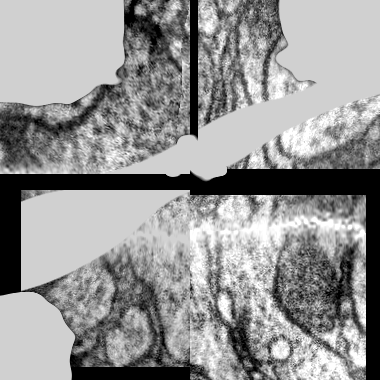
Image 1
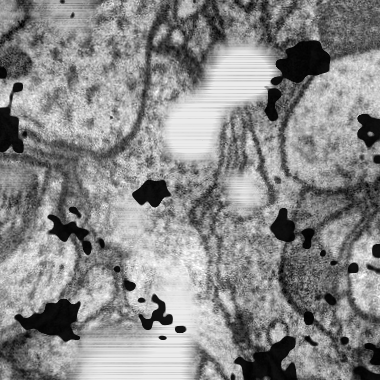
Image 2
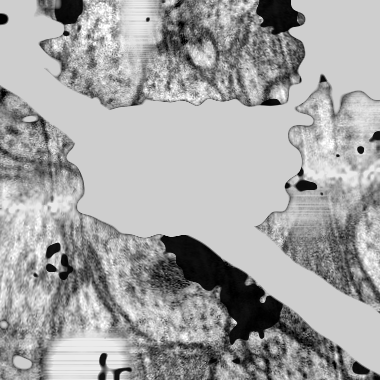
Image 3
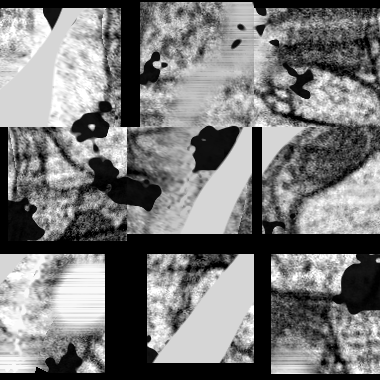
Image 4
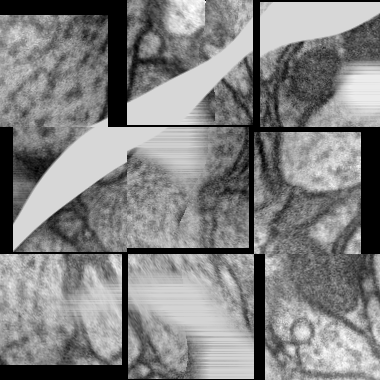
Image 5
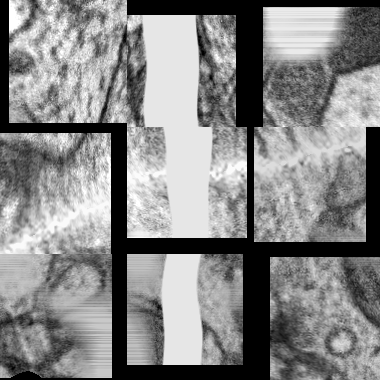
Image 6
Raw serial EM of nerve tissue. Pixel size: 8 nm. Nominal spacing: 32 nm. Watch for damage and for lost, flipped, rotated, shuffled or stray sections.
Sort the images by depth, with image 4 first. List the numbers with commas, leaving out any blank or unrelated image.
4, 3, 5, 1, 2, 6

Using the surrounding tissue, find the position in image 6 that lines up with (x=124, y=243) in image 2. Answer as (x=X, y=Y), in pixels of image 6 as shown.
(x=106, y=246)

